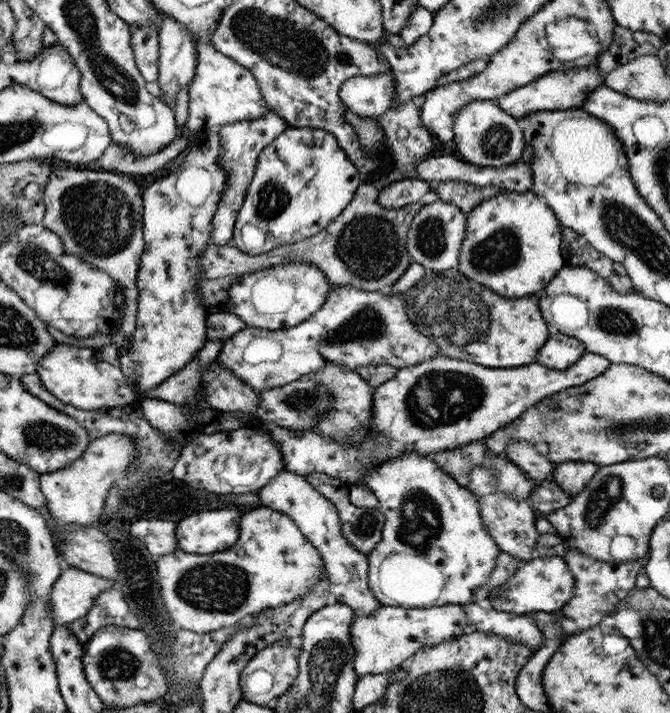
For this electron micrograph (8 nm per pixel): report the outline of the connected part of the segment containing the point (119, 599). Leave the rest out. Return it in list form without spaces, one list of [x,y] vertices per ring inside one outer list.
[[[111,587],[99,591],[89,610],[81,617],[65,623],[64,627],[83,644],[102,626],[113,625],[136,629],[139,621],[129,612],[123,595]]]

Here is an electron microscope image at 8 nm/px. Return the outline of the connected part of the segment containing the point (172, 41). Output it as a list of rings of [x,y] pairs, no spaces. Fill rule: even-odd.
[[[160,13],[162,23],[158,29],[158,75],[156,78],[159,89],[158,99],[170,109],[175,108],[175,96],[185,84],[191,80],[196,61],[194,40],[186,31],[186,28],[170,16]]]

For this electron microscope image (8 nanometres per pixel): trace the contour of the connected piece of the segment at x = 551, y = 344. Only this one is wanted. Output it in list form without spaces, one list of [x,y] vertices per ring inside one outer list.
[[[552,331],[537,351],[534,361],[549,370],[565,370],[575,364],[584,352],[587,351],[579,339]]]

